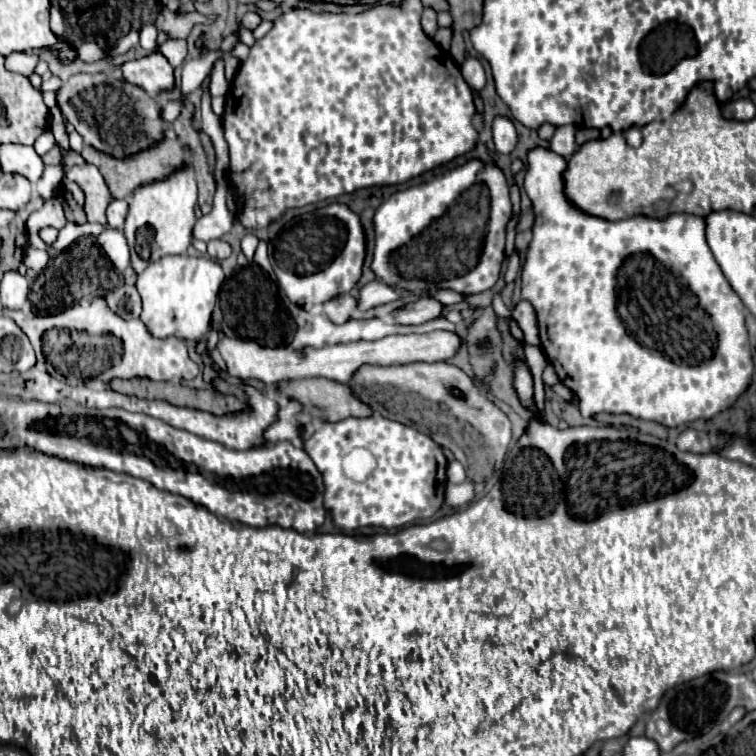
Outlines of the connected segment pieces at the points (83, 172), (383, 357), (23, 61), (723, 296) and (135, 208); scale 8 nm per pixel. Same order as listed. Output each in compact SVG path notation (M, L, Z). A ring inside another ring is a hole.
M93 165L74 166L67 172L67 177L75 181L85 193L87 221L105 225L105 209L111 203L111 195L97 167Z
M431 331L423 335L389 335L379 341L355 341L355 343L339 343L339 345L327 345L321 349L269 349L261 347L255 341L243 341L243 339L231 339L223 337L219 341L221 357L227 365L227 371L231 377L239 379L259 379L267 385L279 383L279 381L293 381L293 379L307 379L307 377L329 377L331 381L341 381L347 385L351 381L351 375L363 365L399 365L399 363L411 363L411 361L449 361L463 345L463 337L453 331Z
M21 51L11 53L11 55L7 57L7 61L5 61L5 67L7 67L9 71L21 73L21 75L25 75L25 77L29 77L29 75L33 73L35 65L37 65L37 55L33 55L33 53L21 53Z
M533 147L527 151L527 167L525 167L525 191L533 203L535 223L533 223L533 241L527 249L527 259L521 271L521 297L527 299L537 313L539 319L539 337L541 349L545 351L549 363L555 367L561 383L565 383L577 397L579 409L583 417L593 417L597 413L627 413L635 419L655 421L665 427L679 427L697 419L711 419L727 409L731 409L737 399L749 389L753 377L753 357L749 349L749 333L745 327L745 319L741 313L741 299L731 289L723 271L719 269L715 257L709 251L705 241L705 221L697 215L675 215L671 213L667 219L653 219L647 215L635 215L625 221L605 221L599 217L585 215L577 207L573 207L563 195L563 171L567 169L567 161L553 153L547 147ZM709 319L717 333L717 341L709 343Z
M191 165L173 171L167 179L139 185L129 201L125 219L125 237L131 249L131 265L141 273L149 263L165 255L183 255L191 245L191 229L195 225L197 181Z

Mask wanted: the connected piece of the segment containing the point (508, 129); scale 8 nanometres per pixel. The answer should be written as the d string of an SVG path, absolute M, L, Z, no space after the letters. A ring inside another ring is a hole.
M497 115L493 121L493 143L499 153L511 153L517 143L517 131L511 119Z

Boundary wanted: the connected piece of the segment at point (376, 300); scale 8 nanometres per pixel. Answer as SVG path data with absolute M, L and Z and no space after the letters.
M371 281L361 289L361 297L359 297L359 309L371 309L383 303L391 303L401 299L403 293L399 293L397 289L393 289L391 285L385 285L383 281Z

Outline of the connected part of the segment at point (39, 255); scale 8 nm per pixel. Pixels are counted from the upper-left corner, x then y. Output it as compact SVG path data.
M27 248L23 263L29 268L39 274L48 265L50 256L45 251L39 251L39 249Z

